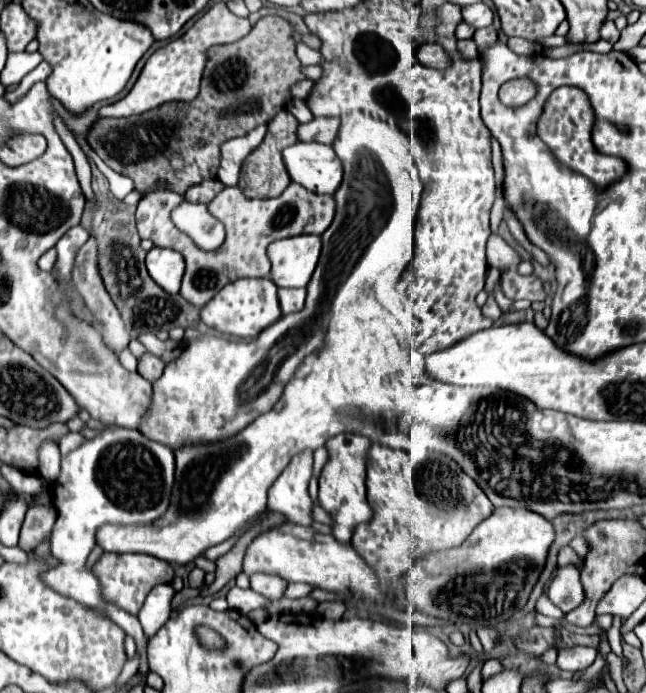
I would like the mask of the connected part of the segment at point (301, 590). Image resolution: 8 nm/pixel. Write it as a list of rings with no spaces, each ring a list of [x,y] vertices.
[[[299,582],[299,584],[289,584],[285,596],[287,596],[287,598],[301,598],[301,596],[309,596],[313,590],[315,590],[315,586],[309,586],[309,584],[303,584],[303,582]]]

